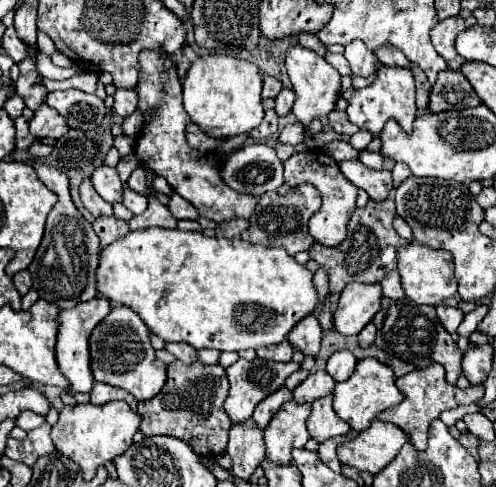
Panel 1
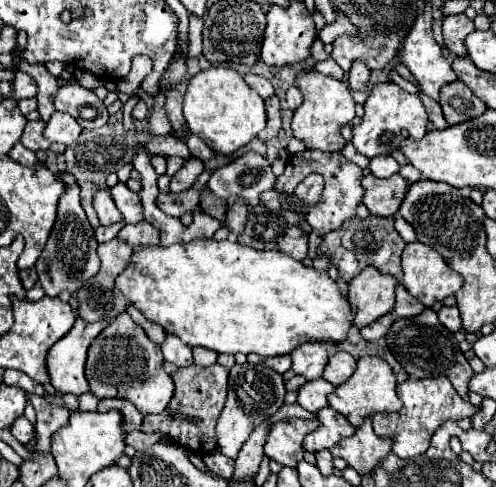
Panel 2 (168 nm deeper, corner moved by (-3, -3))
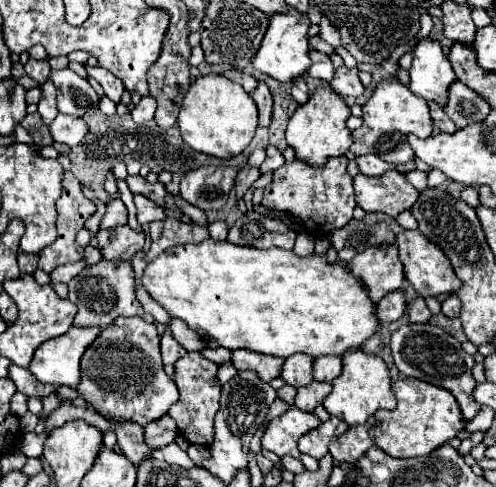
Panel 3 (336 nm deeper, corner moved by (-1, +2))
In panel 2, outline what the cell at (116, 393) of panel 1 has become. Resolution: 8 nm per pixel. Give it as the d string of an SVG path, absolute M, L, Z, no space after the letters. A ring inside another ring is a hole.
M101 399L99 411L111 411L111 409L117 409L123 415L123 429L125 431L137 431L141 427L143 415L127 399Z

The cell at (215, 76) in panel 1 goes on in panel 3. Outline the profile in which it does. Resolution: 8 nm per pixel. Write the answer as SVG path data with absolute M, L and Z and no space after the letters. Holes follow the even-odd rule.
M207 74L191 82L189 92L183 98L177 124L183 140L193 150L217 158L231 158L241 154L251 142L257 130L257 106L243 86L231 82L223 74Z

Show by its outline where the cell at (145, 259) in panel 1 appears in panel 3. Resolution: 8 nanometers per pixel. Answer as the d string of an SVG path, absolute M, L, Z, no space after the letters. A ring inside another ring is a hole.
M207 238L199 244L183 244L165 250L147 264L141 280L149 296L161 304L171 318L183 320L207 342L229 350L247 348L279 358L287 358L295 352L305 352L313 358L323 354L341 356L349 348L359 348L379 328L373 316L375 304L367 298L367 290L363 290L359 280L341 264L329 264L327 258L317 254L301 258L281 248L257 250Z

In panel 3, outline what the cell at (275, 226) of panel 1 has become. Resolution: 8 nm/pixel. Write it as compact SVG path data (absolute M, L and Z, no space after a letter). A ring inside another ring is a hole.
M255 210L245 212L229 230L227 240L239 246L253 246L253 248L283 248L293 250L297 234L285 226L279 218L263 216Z

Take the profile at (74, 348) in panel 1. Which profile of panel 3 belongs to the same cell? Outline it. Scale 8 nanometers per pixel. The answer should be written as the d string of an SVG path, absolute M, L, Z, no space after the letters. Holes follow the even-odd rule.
M73 326L67 334L43 342L35 352L35 358L29 366L29 372L45 384L53 386L71 386L75 388L81 380L79 360L85 348L99 336L99 326L77 328Z

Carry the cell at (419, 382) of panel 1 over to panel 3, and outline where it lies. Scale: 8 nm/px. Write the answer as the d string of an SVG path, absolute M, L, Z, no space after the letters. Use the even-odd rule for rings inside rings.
M401 378L393 382L393 394L397 396L397 408L393 412L377 412L375 424L369 428L373 442L395 458L427 456L439 444L451 440L457 430L463 430L467 420L463 418L455 396L449 390L427 384L417 378Z

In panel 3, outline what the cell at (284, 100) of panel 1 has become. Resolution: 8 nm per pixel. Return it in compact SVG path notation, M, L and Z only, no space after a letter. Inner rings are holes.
M297 78L297 80L293 82L291 96L295 98L297 104L305 104L305 102L307 102L307 98L309 98L309 90L307 90L307 84L303 82L303 78Z

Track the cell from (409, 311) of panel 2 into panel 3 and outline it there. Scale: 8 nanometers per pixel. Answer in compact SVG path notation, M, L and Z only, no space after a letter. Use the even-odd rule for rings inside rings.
M415 296L411 302L407 302L407 314L409 322L427 322L431 318L431 312L421 296Z

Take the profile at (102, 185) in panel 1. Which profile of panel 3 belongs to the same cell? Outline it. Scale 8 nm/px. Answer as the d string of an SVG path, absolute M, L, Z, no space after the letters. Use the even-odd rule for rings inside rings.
M133 194L135 206L137 206L137 220L141 226L153 222L153 220L161 220L165 218L165 210L161 206L157 206L155 202L151 202L149 198L141 196L141 194Z

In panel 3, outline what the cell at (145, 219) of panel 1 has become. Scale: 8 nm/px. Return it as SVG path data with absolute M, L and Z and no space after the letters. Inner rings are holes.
M125 224L125 226L119 226L115 230L99 230L95 238L101 246L103 258L131 260L133 254L143 248L147 236L145 236L145 232L137 232L129 224Z

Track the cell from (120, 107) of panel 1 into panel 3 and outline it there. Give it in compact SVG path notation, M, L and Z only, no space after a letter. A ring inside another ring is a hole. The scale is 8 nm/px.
M143 96L141 102L131 110L131 118L137 124L145 124L145 122L153 120L153 114L155 114L155 98L151 98L151 96Z

